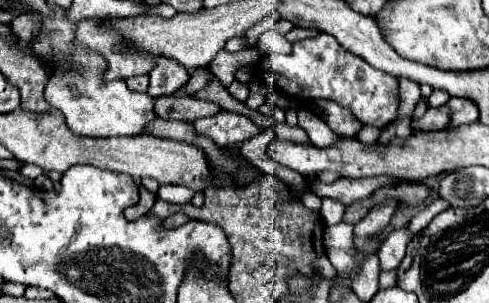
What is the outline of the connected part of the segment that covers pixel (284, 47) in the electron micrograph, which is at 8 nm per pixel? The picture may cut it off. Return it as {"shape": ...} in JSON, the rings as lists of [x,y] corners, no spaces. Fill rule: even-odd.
{"shape":[[[275,30],[265,32],[265,34],[261,36],[257,48],[259,48],[261,52],[267,52],[267,54],[291,54],[291,42],[289,42],[285,36],[277,34]]]}

